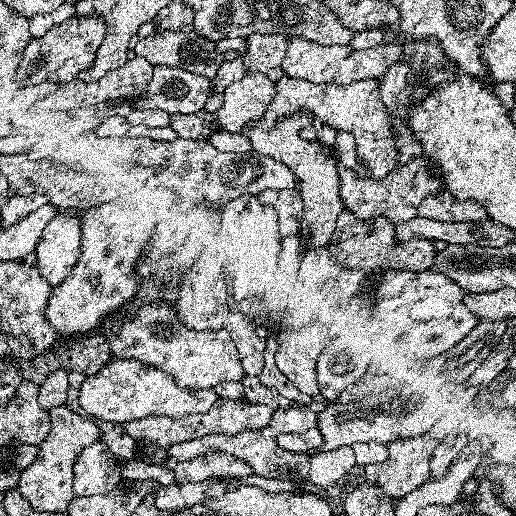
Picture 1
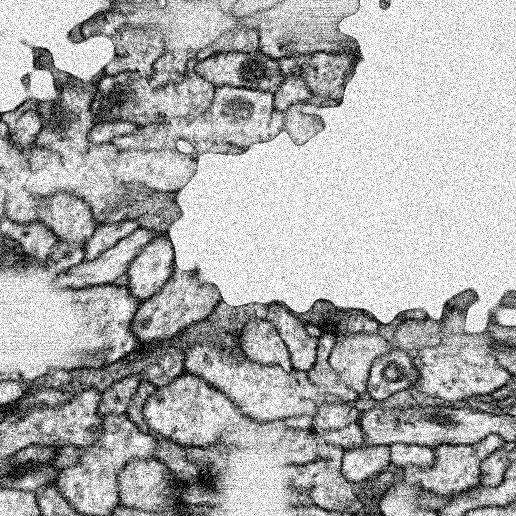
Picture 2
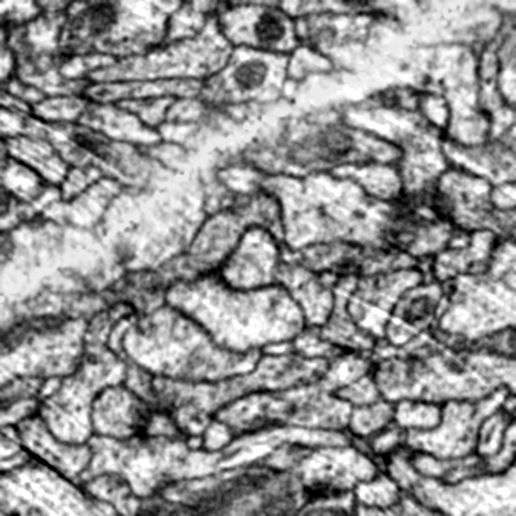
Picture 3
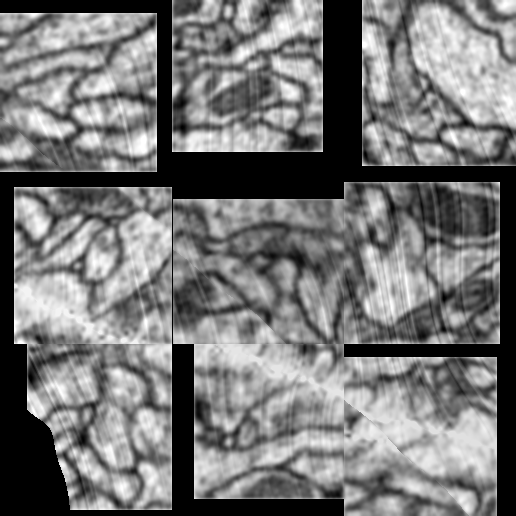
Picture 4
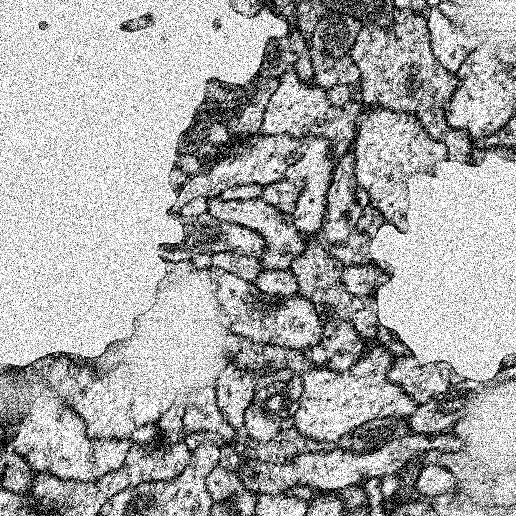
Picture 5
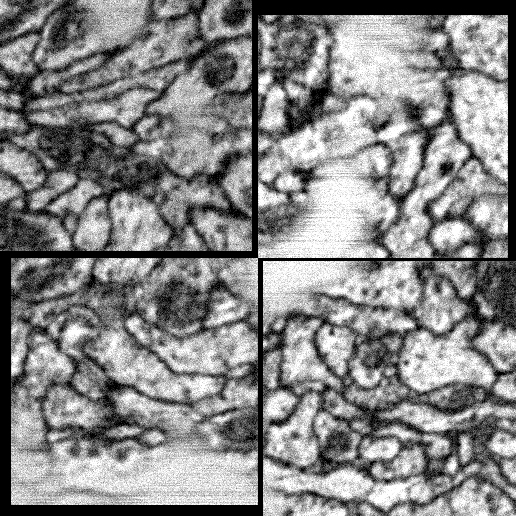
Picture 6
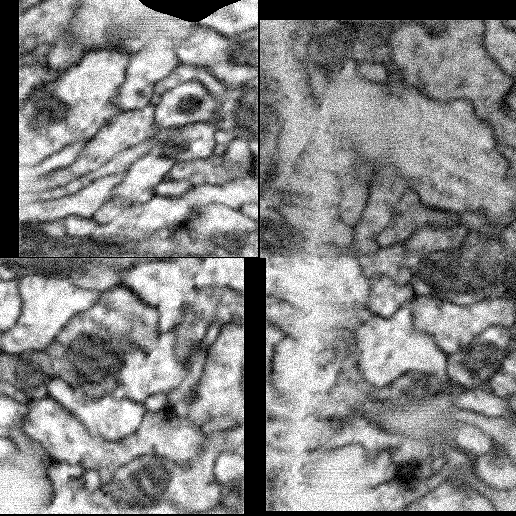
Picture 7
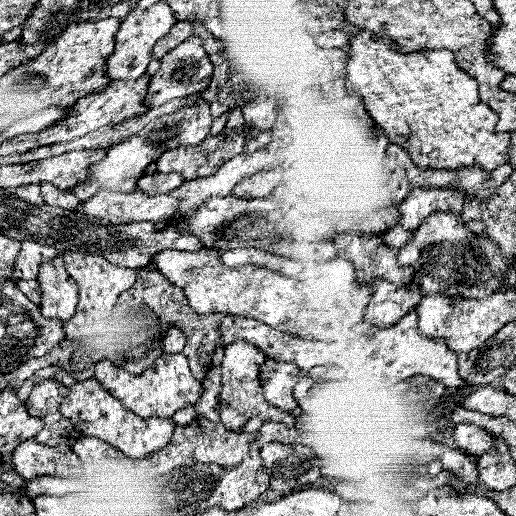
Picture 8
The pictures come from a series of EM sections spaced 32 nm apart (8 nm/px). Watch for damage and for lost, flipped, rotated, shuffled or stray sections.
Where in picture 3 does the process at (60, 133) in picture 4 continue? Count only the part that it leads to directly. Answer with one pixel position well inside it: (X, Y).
(116, 124)

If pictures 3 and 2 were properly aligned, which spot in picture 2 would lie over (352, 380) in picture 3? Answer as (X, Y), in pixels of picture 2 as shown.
(341, 426)

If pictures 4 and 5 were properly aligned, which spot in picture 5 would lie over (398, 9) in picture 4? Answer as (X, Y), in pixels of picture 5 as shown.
(354, 122)

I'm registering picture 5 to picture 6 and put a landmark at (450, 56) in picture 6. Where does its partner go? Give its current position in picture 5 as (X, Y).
(357, 89)

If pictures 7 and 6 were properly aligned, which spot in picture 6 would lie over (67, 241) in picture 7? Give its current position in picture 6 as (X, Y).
(115, 151)

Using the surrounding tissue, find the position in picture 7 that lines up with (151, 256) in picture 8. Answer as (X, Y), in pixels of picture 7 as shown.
(125, 273)

